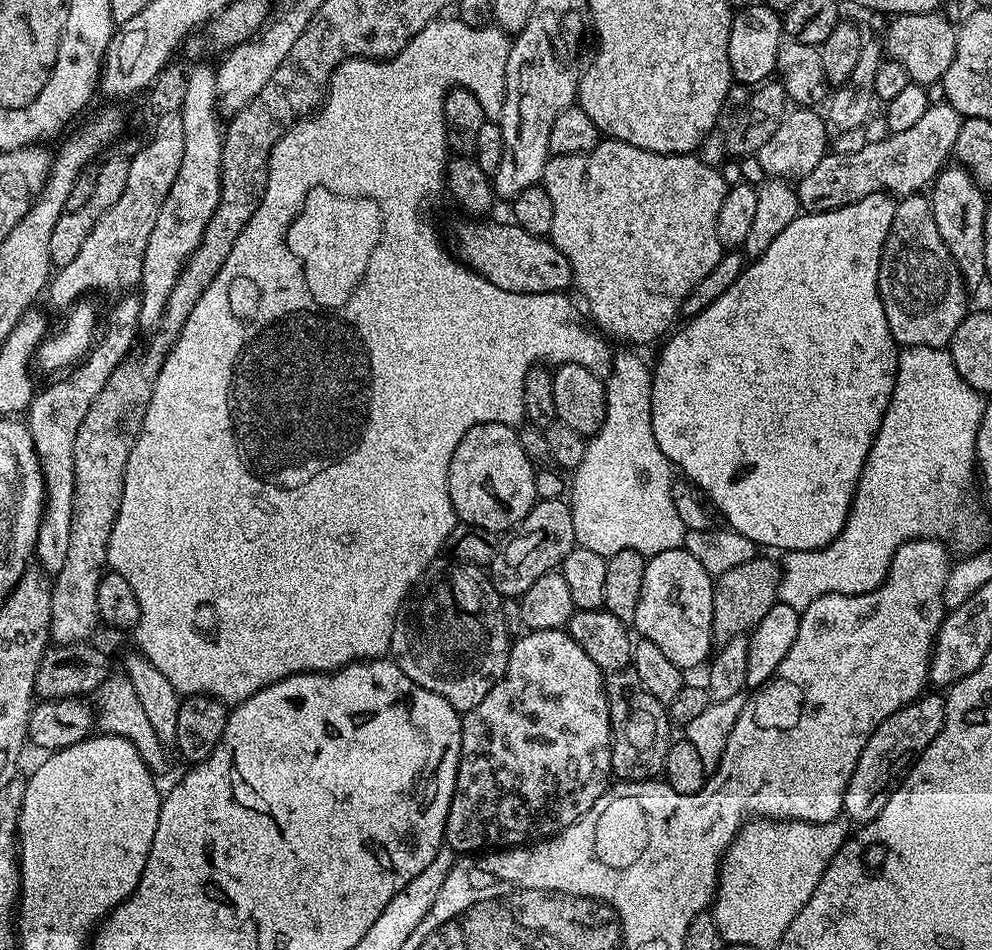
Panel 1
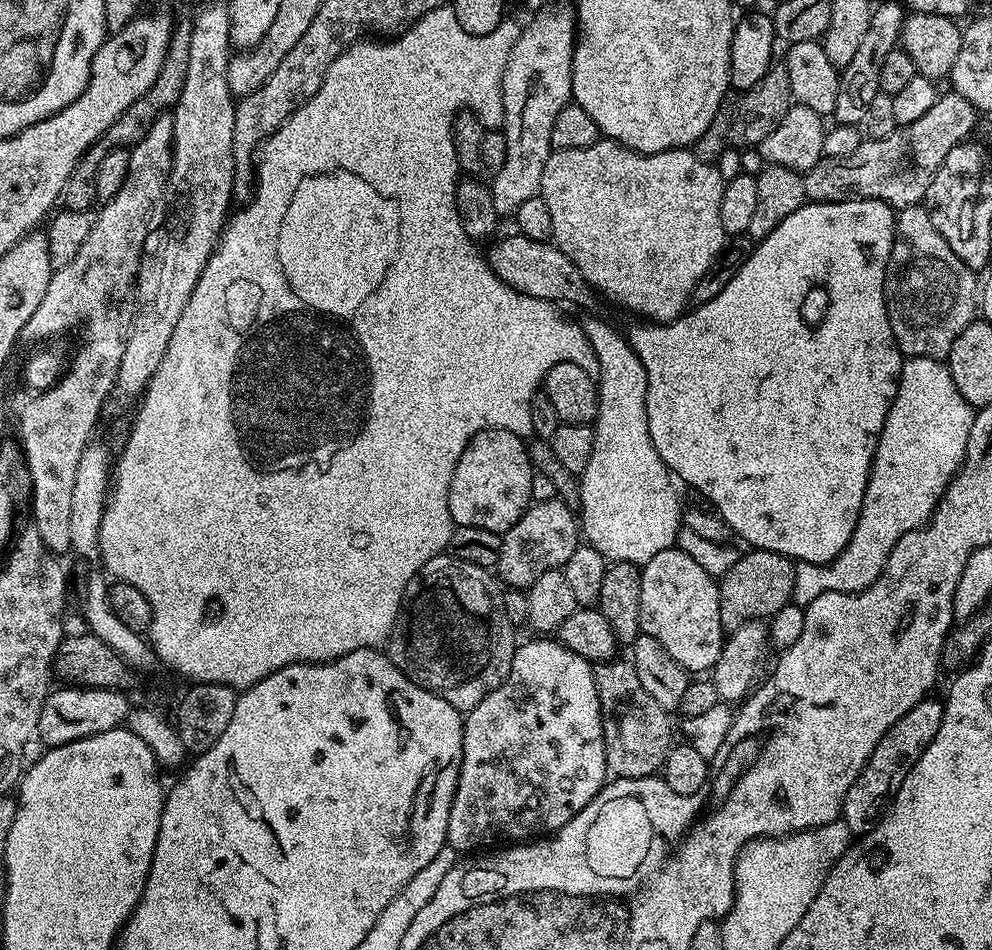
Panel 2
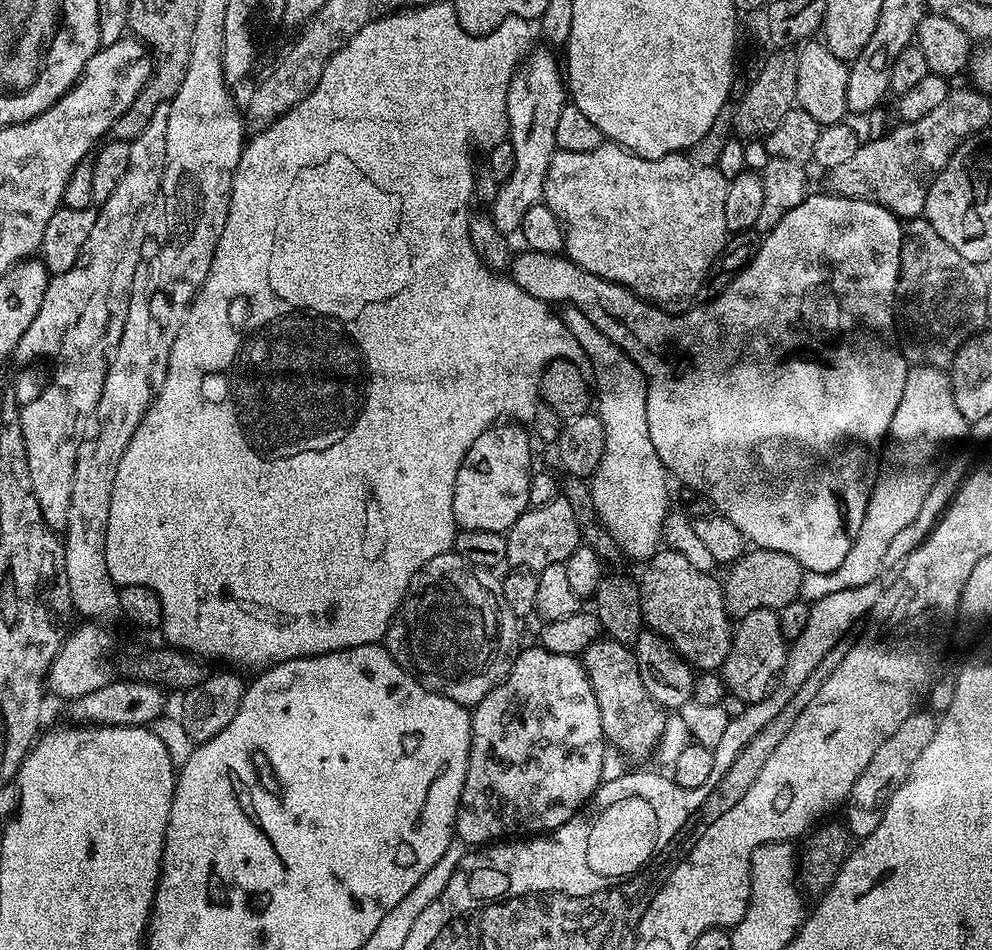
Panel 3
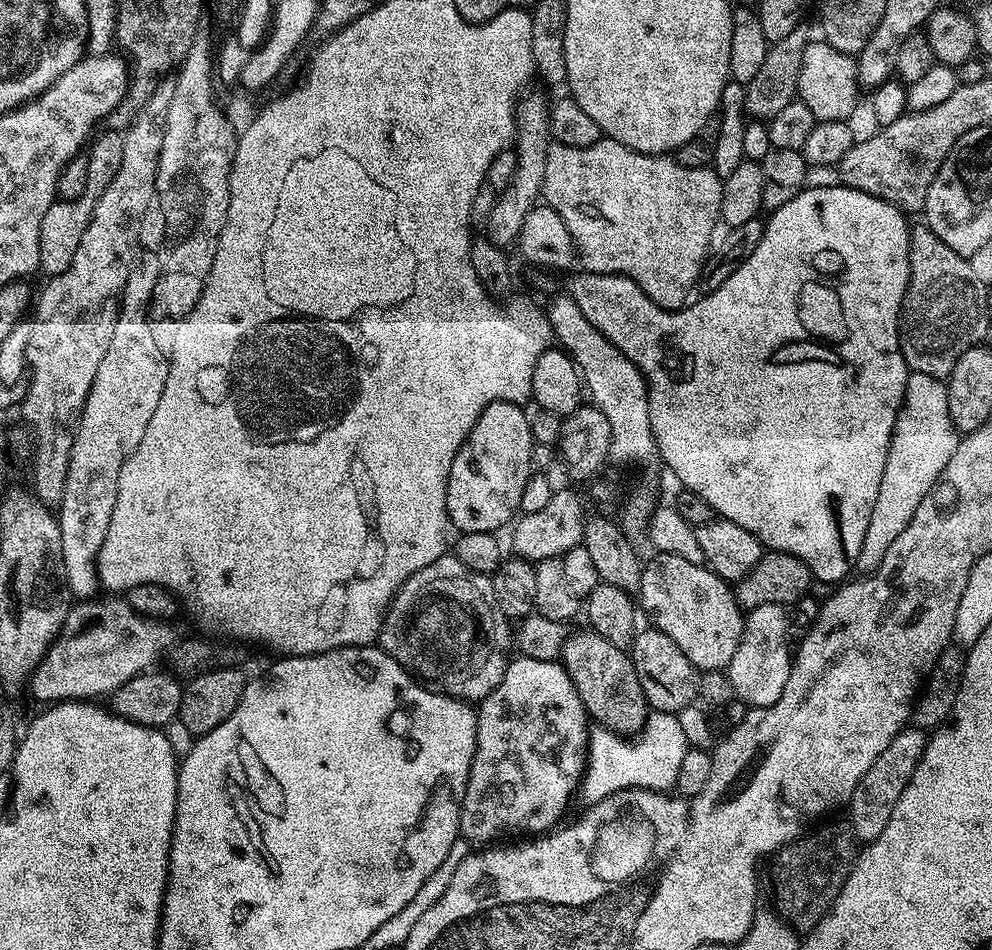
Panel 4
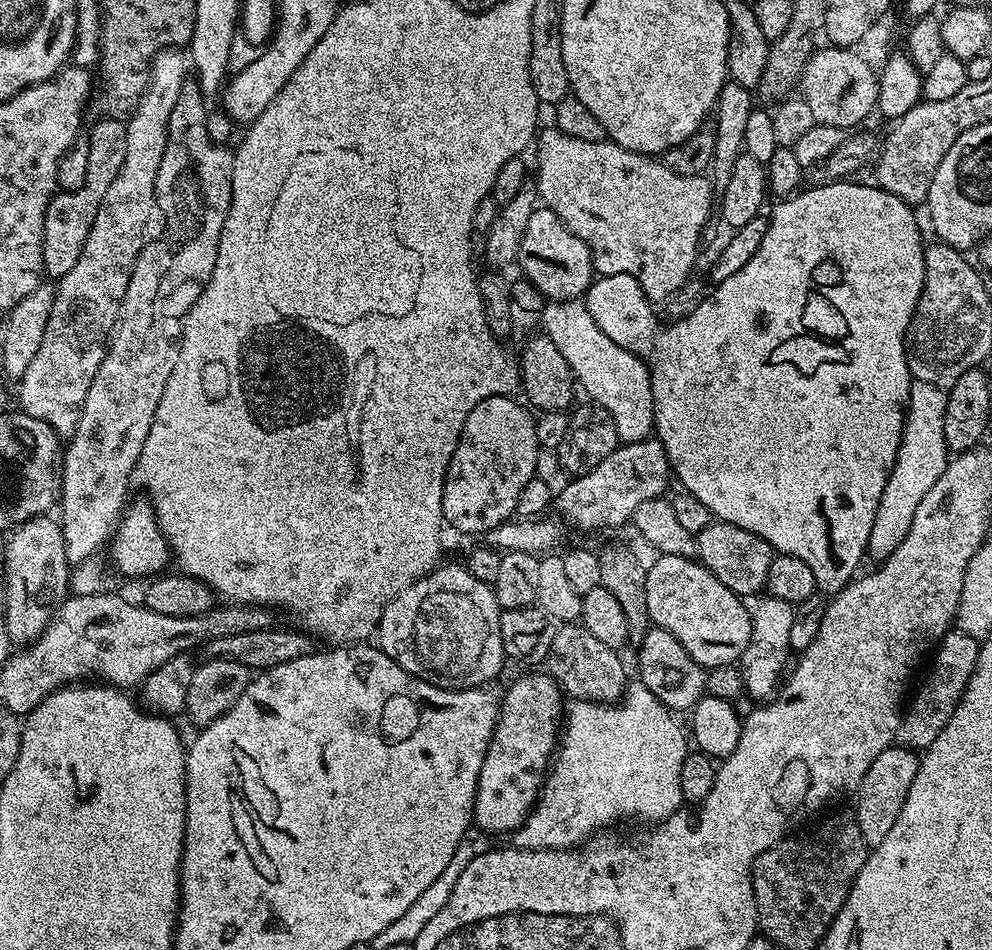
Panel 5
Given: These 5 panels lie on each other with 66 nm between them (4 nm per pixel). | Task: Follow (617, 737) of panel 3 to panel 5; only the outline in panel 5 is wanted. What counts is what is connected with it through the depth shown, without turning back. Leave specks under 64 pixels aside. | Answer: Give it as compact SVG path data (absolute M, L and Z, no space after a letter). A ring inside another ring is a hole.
M564 622L557 627L554 642L550 642L546 672L560 685L561 693L567 694L572 700L614 704L623 697L624 690L630 683L620 655L617 649L598 642L598 638L594 638L594 634L590 634L583 623Z

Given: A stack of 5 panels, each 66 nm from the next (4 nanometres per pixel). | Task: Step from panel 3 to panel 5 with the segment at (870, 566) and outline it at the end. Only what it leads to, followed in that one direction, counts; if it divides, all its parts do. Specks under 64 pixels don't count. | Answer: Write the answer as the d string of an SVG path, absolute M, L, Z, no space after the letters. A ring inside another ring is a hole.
M915 381L908 392L906 415L904 417L904 433L898 450L898 458L890 470L890 478L886 482L886 490L882 490L882 502L878 502L878 514L874 514L874 530L870 530L870 542L867 555L882 562L906 538L910 526L914 522L914 510L918 510L918 502L926 498L926 490L938 482L948 465L950 451L943 438L944 408L947 406L948 392L938 386L930 386L930 382Z

